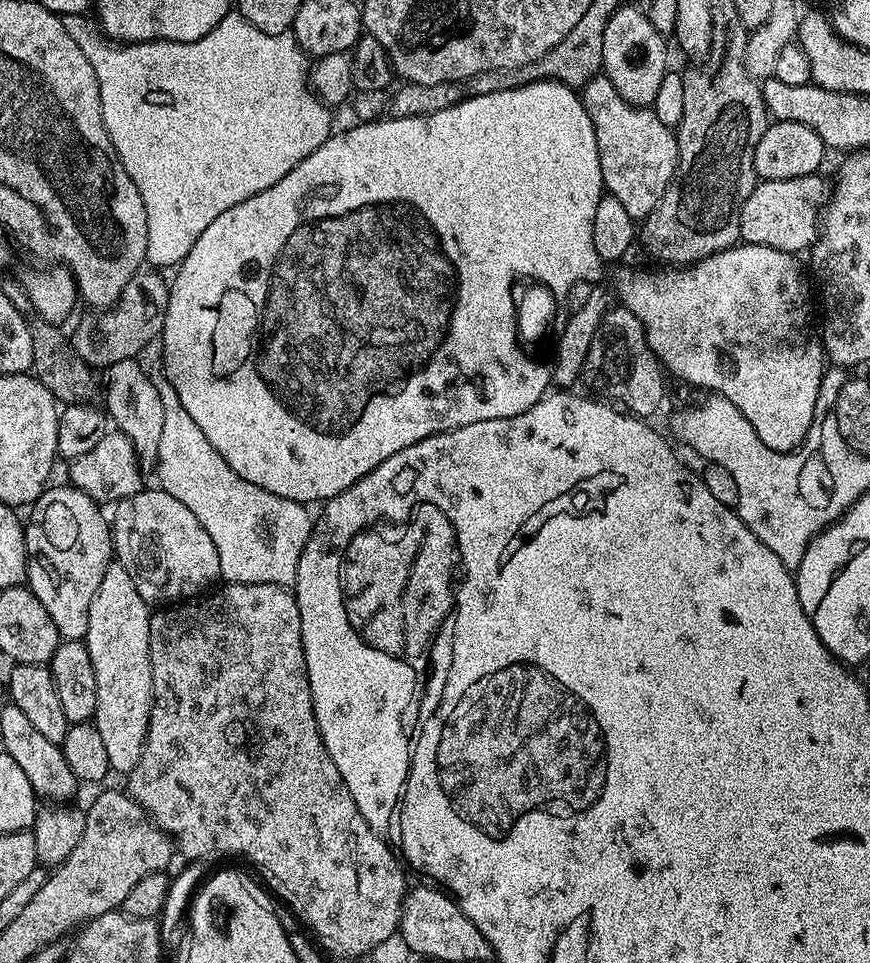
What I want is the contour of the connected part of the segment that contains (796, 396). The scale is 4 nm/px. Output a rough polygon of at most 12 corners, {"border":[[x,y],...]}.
{"border":[[795,255],[628,276],[669,373],[794,452],[826,371]]}

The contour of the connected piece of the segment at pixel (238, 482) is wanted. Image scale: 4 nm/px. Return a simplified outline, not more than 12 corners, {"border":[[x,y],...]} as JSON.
{"border":[[160,380],[154,473],[229,584],[296,583],[313,517],[234,474]]}

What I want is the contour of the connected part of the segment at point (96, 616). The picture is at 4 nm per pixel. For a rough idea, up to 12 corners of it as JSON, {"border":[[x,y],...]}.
{"border":[[109,564],[83,641],[113,773],[152,713],[150,605]]}

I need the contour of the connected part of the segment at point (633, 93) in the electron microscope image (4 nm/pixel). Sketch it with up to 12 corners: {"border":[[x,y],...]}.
{"border":[[635,6],[602,34],[603,75],[647,108],[670,70],[665,35]]}

